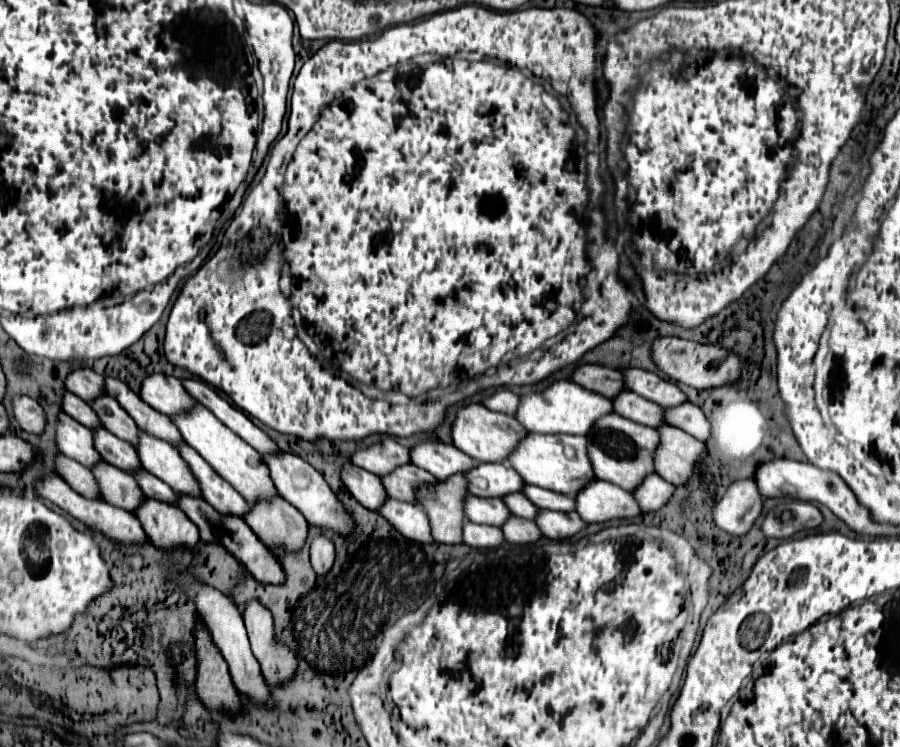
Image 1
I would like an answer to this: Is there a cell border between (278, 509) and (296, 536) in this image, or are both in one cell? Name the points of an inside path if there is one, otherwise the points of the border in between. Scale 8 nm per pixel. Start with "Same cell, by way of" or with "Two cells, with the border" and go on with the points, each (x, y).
Same cell, by way of (284, 525)

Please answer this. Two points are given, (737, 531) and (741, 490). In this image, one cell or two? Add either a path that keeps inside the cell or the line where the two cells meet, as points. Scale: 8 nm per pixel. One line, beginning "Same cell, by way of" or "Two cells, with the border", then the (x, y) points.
Same cell, by way of (734, 510)

